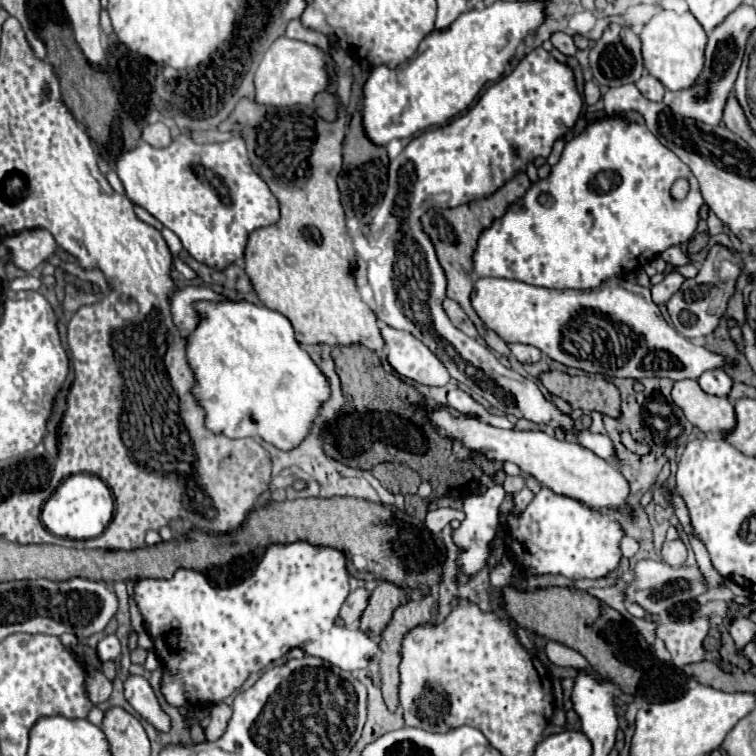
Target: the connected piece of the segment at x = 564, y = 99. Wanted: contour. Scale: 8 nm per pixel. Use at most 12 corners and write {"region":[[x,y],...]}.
{"region":[[536,48],[390,162],[370,224],[380,322],[504,414],[580,432],[460,332],[420,218],[550,156],[582,110]]}

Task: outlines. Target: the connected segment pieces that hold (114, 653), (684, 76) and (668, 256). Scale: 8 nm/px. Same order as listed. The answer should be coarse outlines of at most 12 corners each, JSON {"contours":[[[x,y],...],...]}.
{"contours":[[[116,634],[104,636],[96,652],[100,660],[116,660],[122,652]],[[660,10],[642,30],[646,70],[666,90],[702,74],[706,32]],[[678,246],[662,252],[668,264],[674,268],[692,264],[688,254],[682,252]]]}

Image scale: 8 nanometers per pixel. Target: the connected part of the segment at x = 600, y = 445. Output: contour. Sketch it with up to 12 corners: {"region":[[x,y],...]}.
{"region":[[584,430],[568,440],[578,440],[596,456],[618,462],[614,442],[606,434]]}

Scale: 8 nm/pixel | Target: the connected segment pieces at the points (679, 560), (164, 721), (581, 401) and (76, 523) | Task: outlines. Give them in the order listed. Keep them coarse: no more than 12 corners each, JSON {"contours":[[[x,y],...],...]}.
{"contours":[[[680,538],[664,542],[662,558],[678,568],[688,548]],[[142,676],[124,682],[130,706],[158,732],[172,720]],[[542,372],[550,394],[582,412],[620,414],[620,390],[606,378]],[[68,476],[42,508],[52,534],[96,538],[112,520],[108,486]]]}

